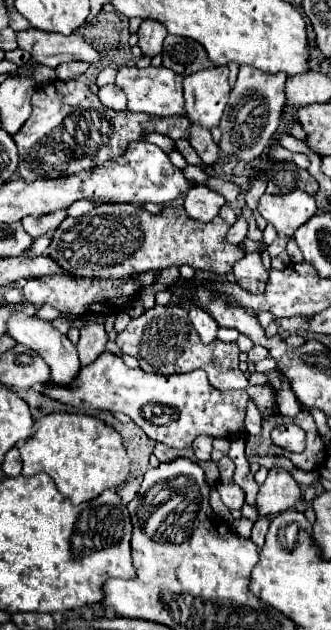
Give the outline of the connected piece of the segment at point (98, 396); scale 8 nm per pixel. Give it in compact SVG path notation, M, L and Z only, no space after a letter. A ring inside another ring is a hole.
M103 352L89 366L81 366L71 386L59 386L49 382L49 388L45 388L43 394L81 410L123 412L151 440L171 448L189 448L199 434L213 438L231 438L233 434L243 432L245 408L249 400L247 392L241 390L213 390L203 370L193 370L189 374L159 376L143 372L141 368L129 368L123 362L123 358L111 352Z

